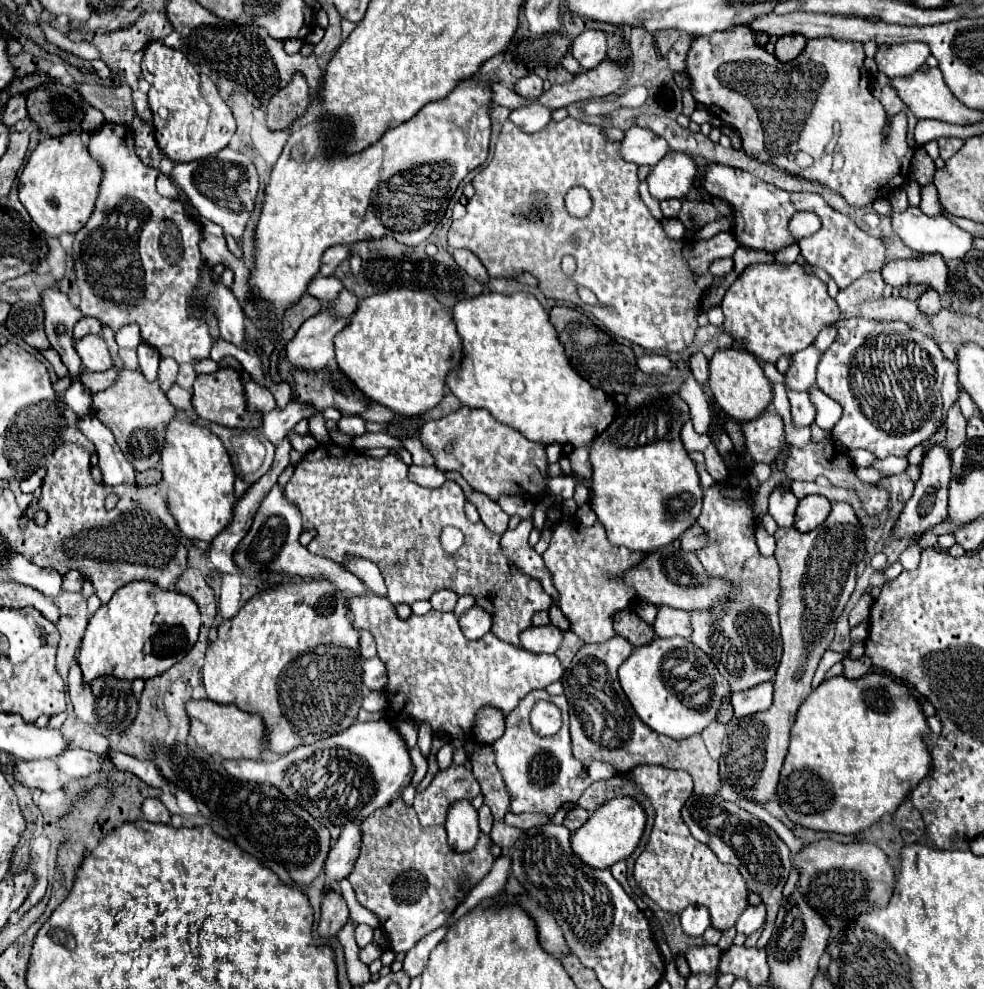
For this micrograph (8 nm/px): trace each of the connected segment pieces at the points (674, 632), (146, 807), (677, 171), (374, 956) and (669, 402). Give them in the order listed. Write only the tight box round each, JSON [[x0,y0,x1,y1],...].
[[654,606,692,638],[142,798,170,822],[646,150,696,200],[360,942,380,964],[590,394,702,552]]

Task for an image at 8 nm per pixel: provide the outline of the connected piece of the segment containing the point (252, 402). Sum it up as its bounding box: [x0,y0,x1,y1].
[244,380,276,416]

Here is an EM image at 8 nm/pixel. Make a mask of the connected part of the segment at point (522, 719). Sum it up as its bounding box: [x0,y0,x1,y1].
[494,690,616,816]

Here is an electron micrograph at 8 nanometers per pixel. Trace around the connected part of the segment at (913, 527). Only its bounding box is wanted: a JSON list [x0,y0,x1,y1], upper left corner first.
[894,444,952,538]

